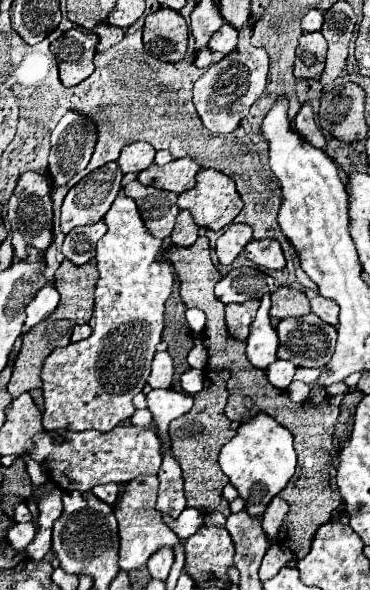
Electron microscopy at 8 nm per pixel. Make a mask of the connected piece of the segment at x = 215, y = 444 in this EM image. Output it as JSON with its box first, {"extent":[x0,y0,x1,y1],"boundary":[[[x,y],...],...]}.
{"extent":[170,369,236,517],"boundary":[[[206,369],[204,371],[204,389],[194,395],[192,409],[186,415],[170,423],[172,453],[182,467],[184,493],[186,493],[188,507],[196,507],[198,511],[206,515],[220,511],[226,517],[230,513],[230,507],[228,507],[228,501],[222,497],[222,489],[228,483],[228,477],[222,473],[218,465],[218,453],[222,445],[226,445],[236,435],[236,431],[230,429],[230,419],[224,415],[224,407],[228,401],[228,389],[226,389],[228,379],[230,379],[228,369],[222,369],[222,371]]]}

